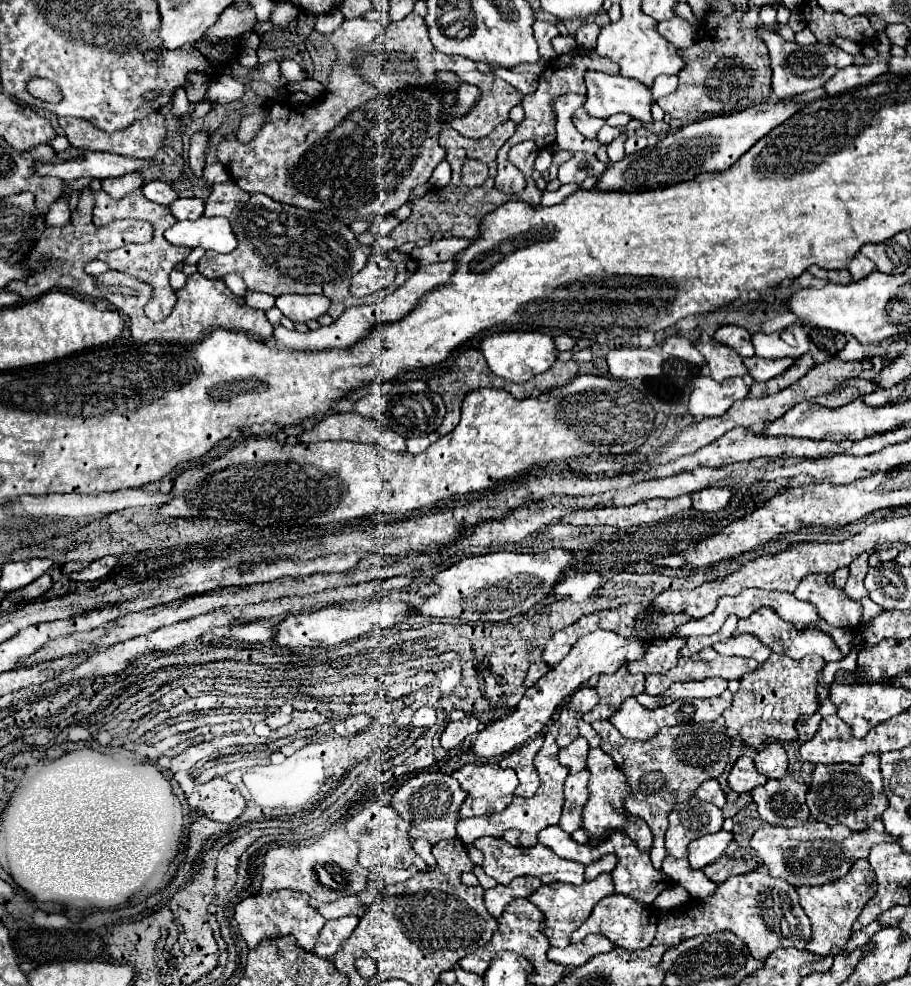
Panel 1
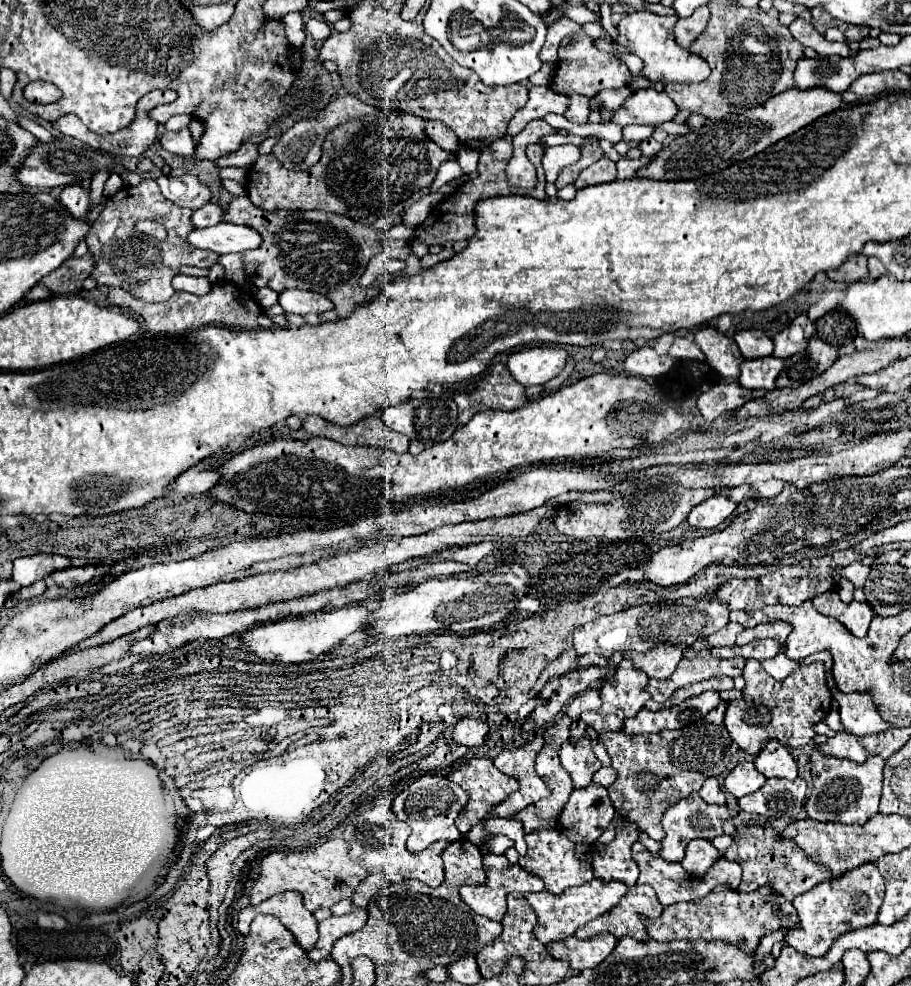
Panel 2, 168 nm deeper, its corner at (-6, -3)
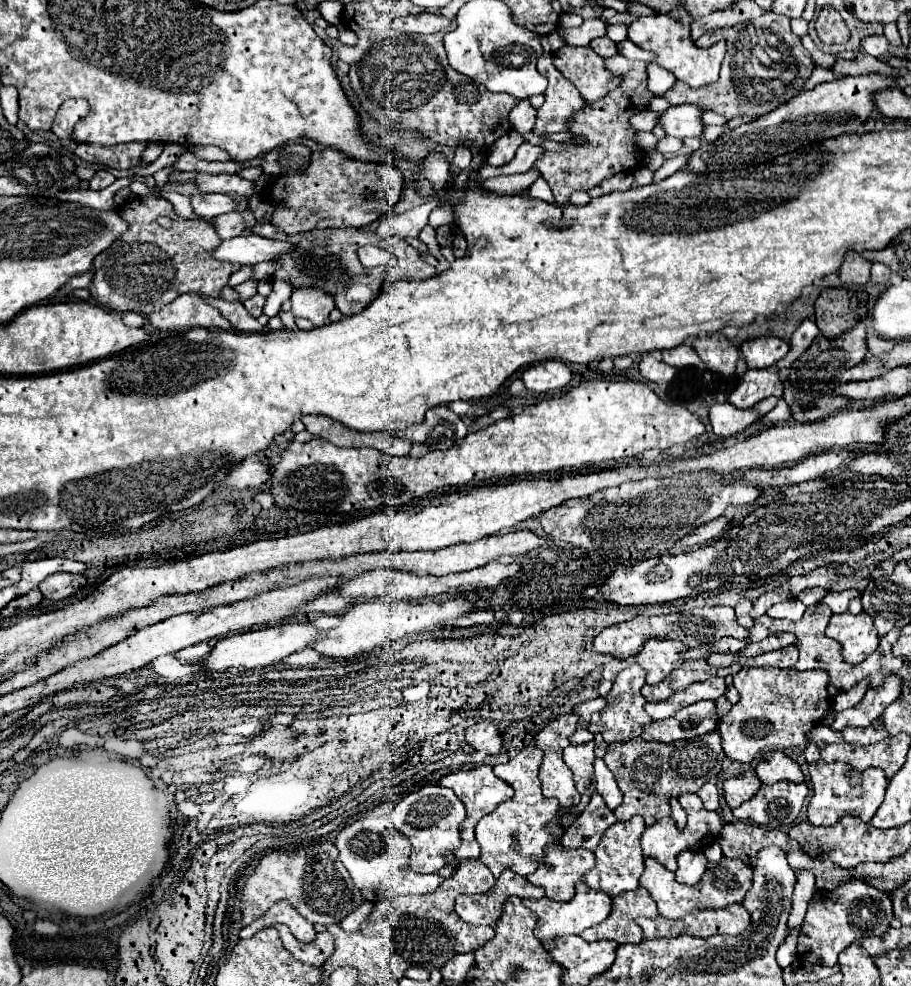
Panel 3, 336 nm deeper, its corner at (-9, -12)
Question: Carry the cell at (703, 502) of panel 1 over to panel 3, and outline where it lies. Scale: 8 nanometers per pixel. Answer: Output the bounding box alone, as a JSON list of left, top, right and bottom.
[680,517,728,546]

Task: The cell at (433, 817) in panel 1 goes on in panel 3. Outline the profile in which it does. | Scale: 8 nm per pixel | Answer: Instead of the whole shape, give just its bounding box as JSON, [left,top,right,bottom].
[390,785,466,873]

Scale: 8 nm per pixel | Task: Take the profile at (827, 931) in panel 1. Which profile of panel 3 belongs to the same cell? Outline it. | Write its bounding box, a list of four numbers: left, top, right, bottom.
[798,881,894,967]

